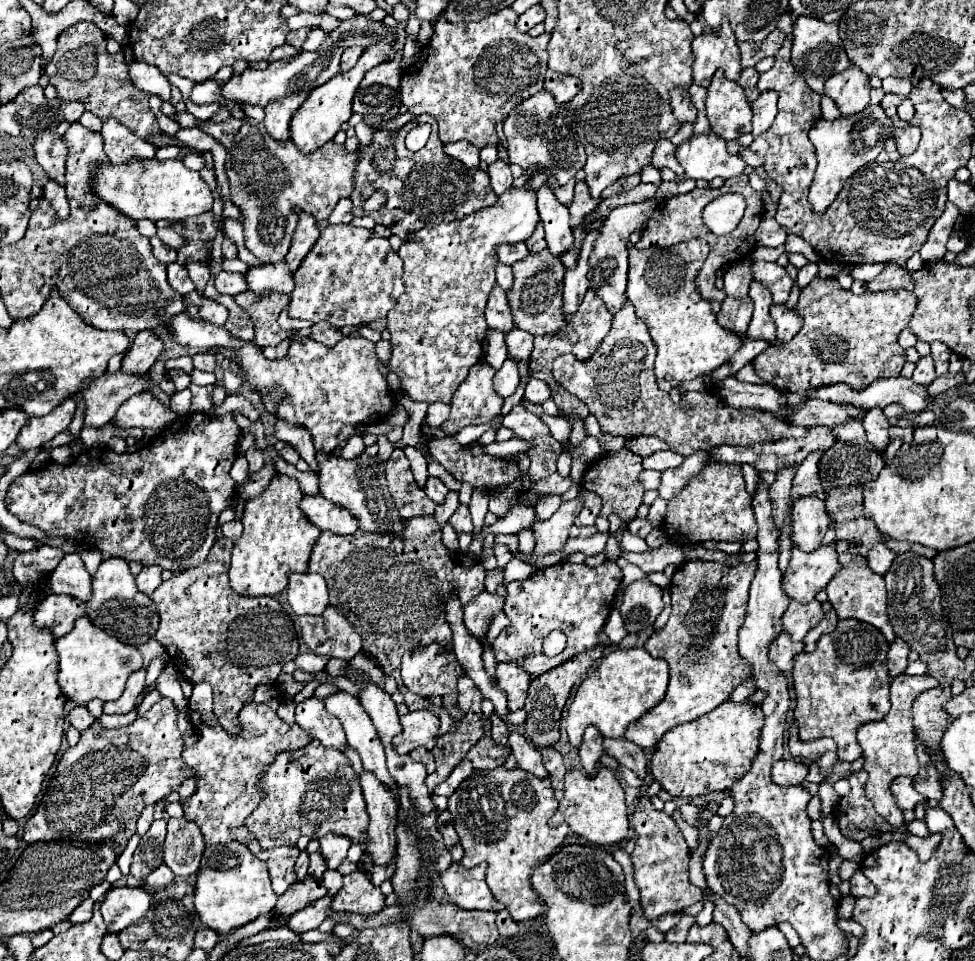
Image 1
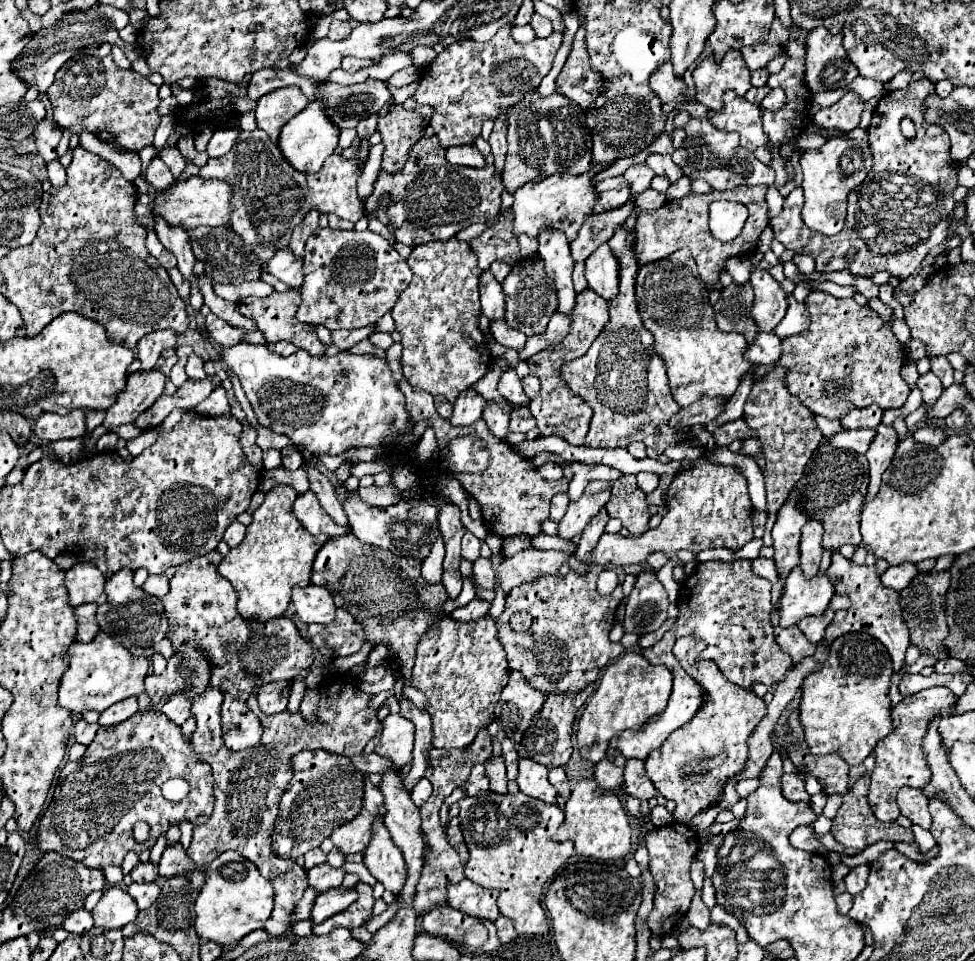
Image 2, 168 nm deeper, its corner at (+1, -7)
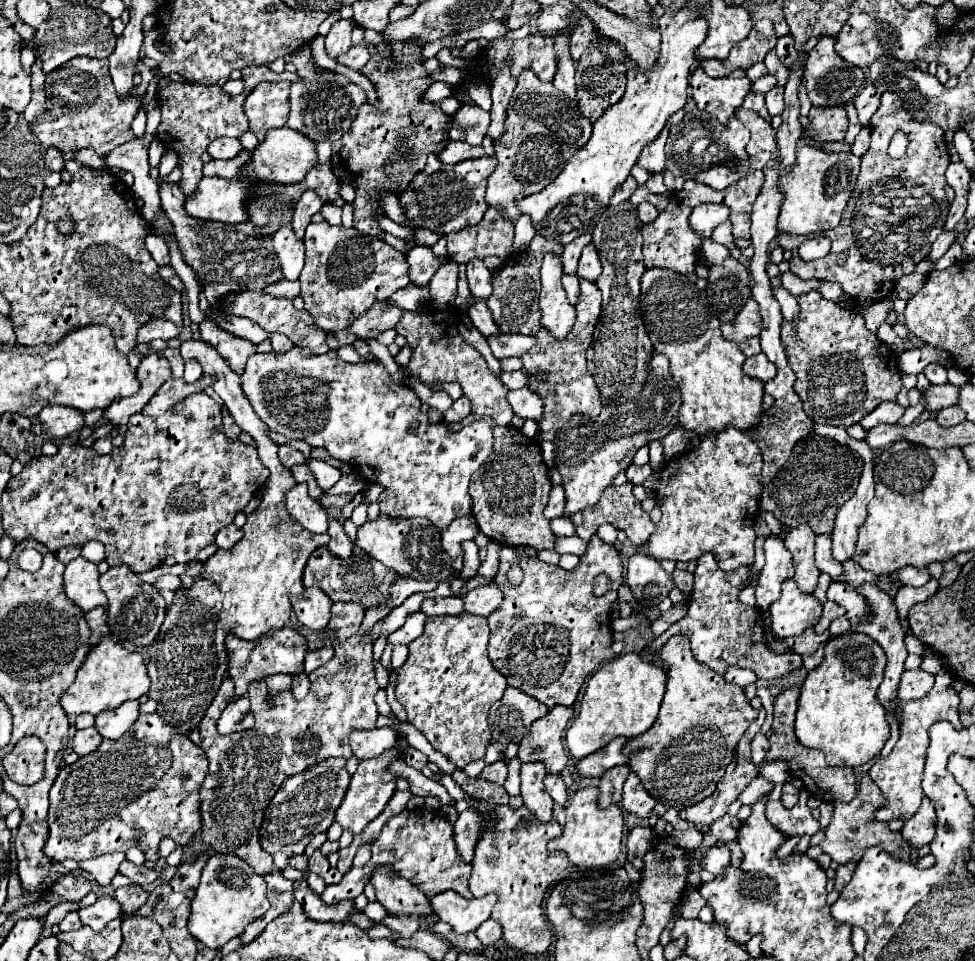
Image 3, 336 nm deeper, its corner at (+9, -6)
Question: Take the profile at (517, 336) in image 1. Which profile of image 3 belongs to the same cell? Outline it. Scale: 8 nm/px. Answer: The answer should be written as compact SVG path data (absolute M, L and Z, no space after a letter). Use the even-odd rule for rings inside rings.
M475 298L471 300L469 316L471 316L471 322L475 324L475 328L477 328L485 338L499 334L499 328L495 326L493 316L491 316L491 312L489 312L489 308L487 308L487 304L485 304L483 300L475 300Z

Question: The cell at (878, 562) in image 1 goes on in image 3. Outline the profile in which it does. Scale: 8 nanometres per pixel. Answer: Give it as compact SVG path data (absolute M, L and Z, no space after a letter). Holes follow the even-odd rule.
M903 566L903 570L897 570L897 580L903 584L903 586L923 586L927 584L927 580L931 578L927 570L919 570L919 568L909 568L909 566Z

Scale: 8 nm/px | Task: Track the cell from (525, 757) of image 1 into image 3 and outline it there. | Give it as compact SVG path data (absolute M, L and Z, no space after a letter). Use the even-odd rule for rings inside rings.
M541 762L521 766L521 798L523 798L525 806L541 822L551 820L551 808L553 808L553 798L547 794L545 786L543 786L545 774L547 774L547 770Z

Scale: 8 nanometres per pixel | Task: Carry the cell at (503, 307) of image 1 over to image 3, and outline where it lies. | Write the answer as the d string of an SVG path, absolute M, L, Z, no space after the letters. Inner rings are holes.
M471 260L467 264L467 282L471 288L473 298L481 298L487 300L493 294L493 286L491 286L491 272L485 268L483 260Z

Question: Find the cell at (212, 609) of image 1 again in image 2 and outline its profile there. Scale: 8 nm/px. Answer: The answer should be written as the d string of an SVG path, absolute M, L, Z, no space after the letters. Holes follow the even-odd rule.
M211 551L199 559L191 559L177 567L171 579L171 591L163 597L169 625L175 627L173 649L183 655L185 645L201 647L211 659L211 685L223 689L223 741L231 751L255 747L261 739L263 727L255 713L249 711L247 699L257 687L277 681L293 679L313 663L313 649L301 637L295 623L287 617L271 619L271 623L247 623L235 611L235 589L217 571L223 555Z

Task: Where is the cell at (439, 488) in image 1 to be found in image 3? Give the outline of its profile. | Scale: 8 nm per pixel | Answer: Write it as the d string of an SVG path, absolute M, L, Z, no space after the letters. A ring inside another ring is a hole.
M463 516L463 518L455 518L455 522L451 522L451 526L447 526L447 530L441 532L441 542L443 542L443 550L451 556L451 568L455 572L461 570L463 566L463 558L461 558L461 542L463 540L473 540L473 536L479 532L477 522L473 516Z

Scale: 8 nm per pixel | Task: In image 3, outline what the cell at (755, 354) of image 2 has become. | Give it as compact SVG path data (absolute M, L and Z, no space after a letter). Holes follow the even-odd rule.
M755 354L755 356L749 356L747 360L745 360L745 364L743 364L743 372L747 372L749 376L755 376L755 378L759 378L759 380L763 380L763 382L767 382L767 380L771 380L773 376L775 376L775 364L773 362L769 362L767 360L767 356L765 354Z

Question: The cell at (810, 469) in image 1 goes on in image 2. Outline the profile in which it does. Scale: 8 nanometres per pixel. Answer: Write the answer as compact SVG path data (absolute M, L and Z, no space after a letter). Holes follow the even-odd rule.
M791 491L789 499L777 513L777 523L773 527L773 547L775 547L775 567L779 577L787 577L793 567L799 565L799 541L801 527L805 525L807 515L799 511L799 499L795 499L795 491Z

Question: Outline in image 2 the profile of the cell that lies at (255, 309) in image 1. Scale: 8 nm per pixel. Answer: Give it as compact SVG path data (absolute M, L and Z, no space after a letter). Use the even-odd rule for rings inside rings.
M287 291L287 293L269 295L269 297L265 297L265 299L247 297L247 299L243 299L243 301L239 303L239 311L241 311L245 317L255 319L259 331L267 337L269 345L271 345L271 343L277 343L277 341L291 341L291 343L295 343L295 345L307 349L313 357L323 357L323 355L325 355L325 345L319 341L319 337L317 337L317 341L315 341L315 335L317 335L317 333L315 333L315 327L313 327L313 325L307 325L307 323L299 323L297 317L295 317L299 305L301 305L301 295L299 295L299 291ZM307 337L311 339L311 343L305 341Z

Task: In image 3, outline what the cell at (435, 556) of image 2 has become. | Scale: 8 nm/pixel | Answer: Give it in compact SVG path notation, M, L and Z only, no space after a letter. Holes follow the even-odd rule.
M401 578L391 586L391 596L387 600L385 608L371 608L367 612L367 616L363 618L361 630L357 636L349 638L345 644L335 644L335 656L333 660L329 660L327 664L323 664L321 668L317 668L315 672L309 674L311 680L311 690L303 700L293 700L291 692L283 692L275 698L275 702L271 706L265 704L265 694L267 694L267 686L265 680L255 680L249 684L249 700L251 700L251 712L255 716L255 726L251 730L247 730L241 736L221 736L217 734L217 720L221 716L221 710L229 704L229 700L233 698L233 682L231 678L225 678L217 696L213 698L211 706L207 708L201 724L199 724L199 734L201 734L201 748L209 758L209 770L207 776L201 784L201 818L203 818L203 828L201 828L201 842L215 854L223 852L223 854L235 854L239 858L243 858L259 876L263 876L267 880L267 898L271 902L269 912L261 918L251 922L251 926L247 926L247 930L243 932L241 940L243 944L251 942L253 938L257 938L261 934L261 930L275 920L275 916L287 914L287 910L291 910L295 896L293 896L293 880L287 880L281 872L273 870L273 858L261 850L259 844L259 830L261 830L261 822L263 822L263 812L269 806L271 798L275 796L275 792L279 790L281 782L287 780L293 774L299 774L303 770L307 770L309 766L313 766L315 762L323 760L323 758L351 758L351 746L349 746L349 734L351 730L371 730L375 728L375 720L377 720L377 704L373 702L379 686L375 682L375 672L373 672L373 664L371 664L371 640L361 640L361 634L367 632L377 620L385 618L387 612L395 606L399 606L407 596L417 594L417 592L427 592L427 590L435 590L437 582L429 582L429 580L417 580L417 578Z

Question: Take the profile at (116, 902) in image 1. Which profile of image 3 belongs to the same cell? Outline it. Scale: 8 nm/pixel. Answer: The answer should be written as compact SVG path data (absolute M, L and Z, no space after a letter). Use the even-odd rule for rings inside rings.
M103 894L97 898L97 902L93 906L87 906L87 908L81 908L79 910L79 916L81 916L81 922L91 926L93 930L103 930L107 922L115 920L115 918L121 918L121 906L119 902L115 902L113 896L109 894Z

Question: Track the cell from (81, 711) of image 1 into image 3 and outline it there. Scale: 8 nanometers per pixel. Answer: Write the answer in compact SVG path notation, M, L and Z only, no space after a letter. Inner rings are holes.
M95 726L85 728L85 730L77 730L73 736L73 752L77 752L79 756L85 756L89 752L93 752L101 742L101 734L97 732Z

